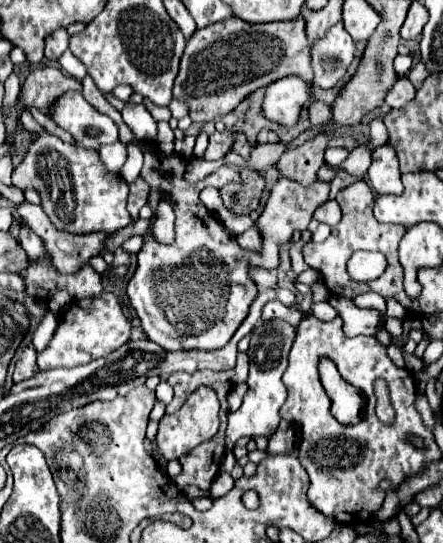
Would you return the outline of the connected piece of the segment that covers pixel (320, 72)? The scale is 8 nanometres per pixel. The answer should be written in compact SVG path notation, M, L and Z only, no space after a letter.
M339 21L327 31L325 39L313 45L311 65L315 71L315 85L319 85L321 89L333 87L345 75L353 59L353 51L355 43Z

